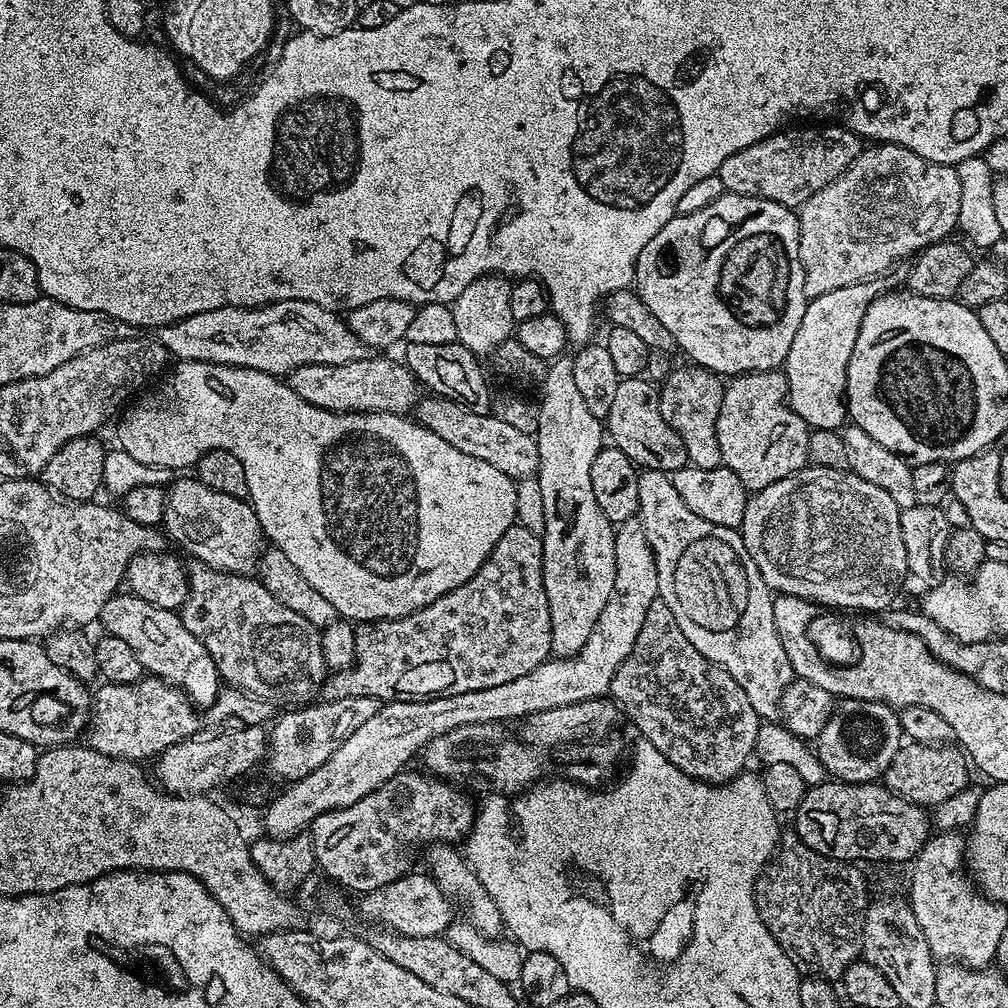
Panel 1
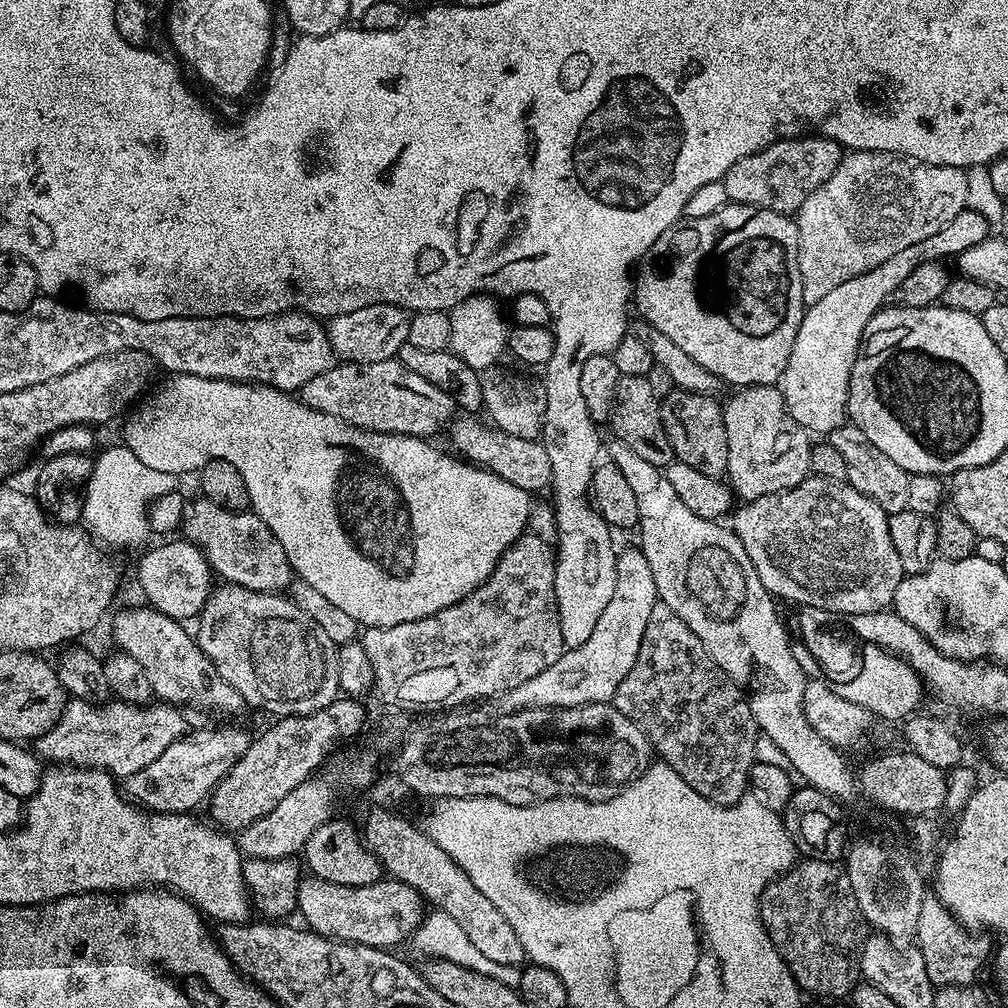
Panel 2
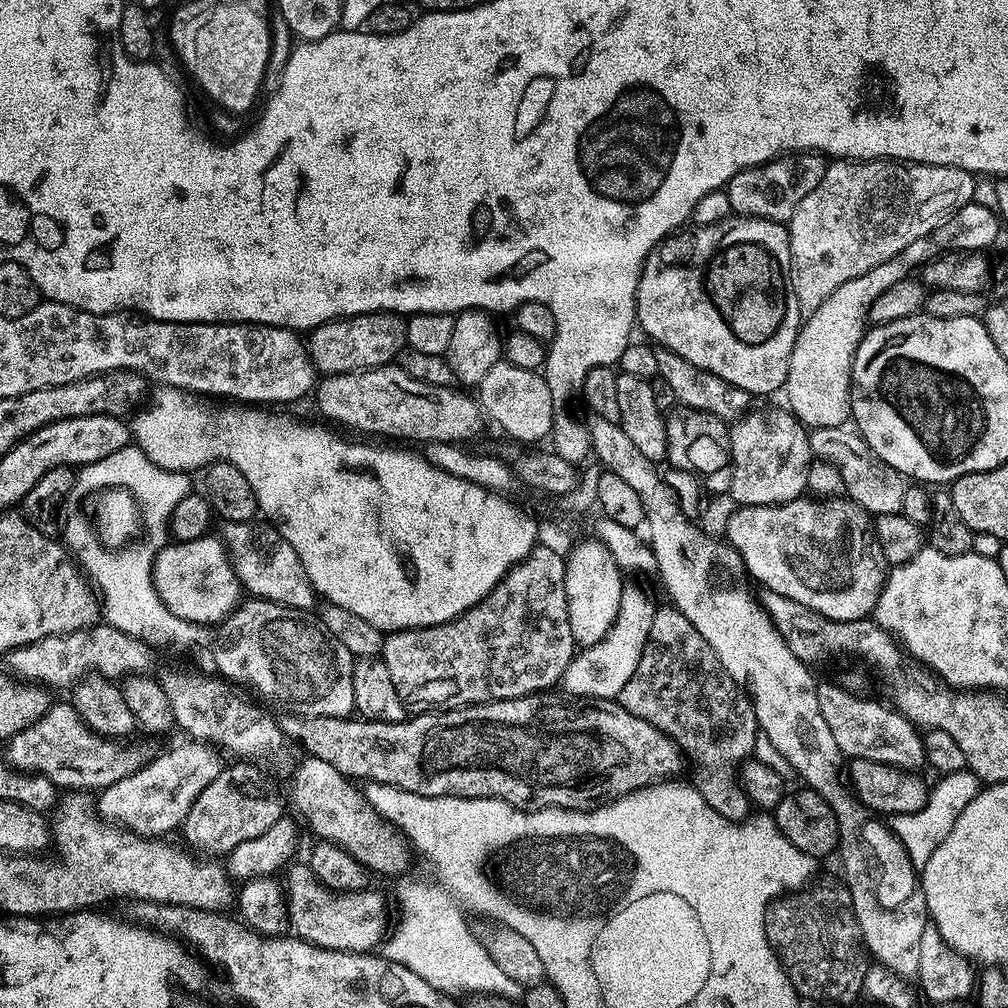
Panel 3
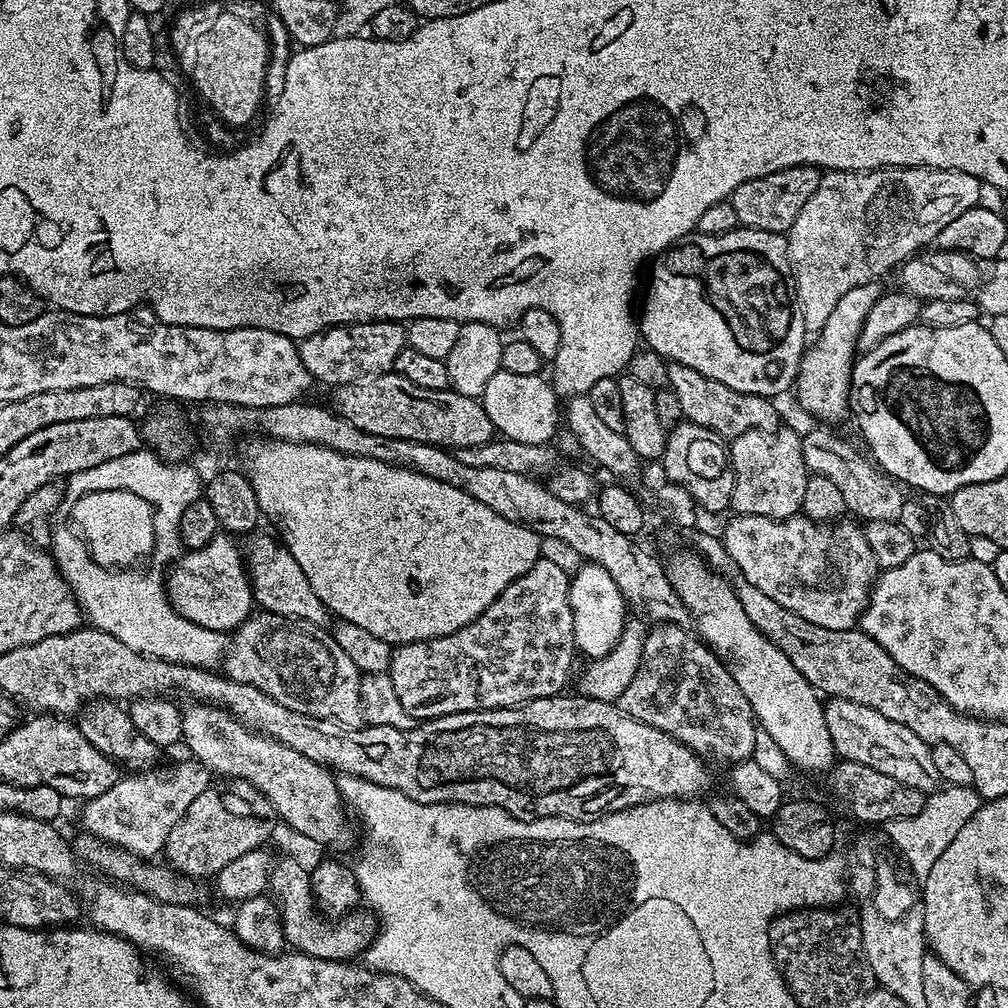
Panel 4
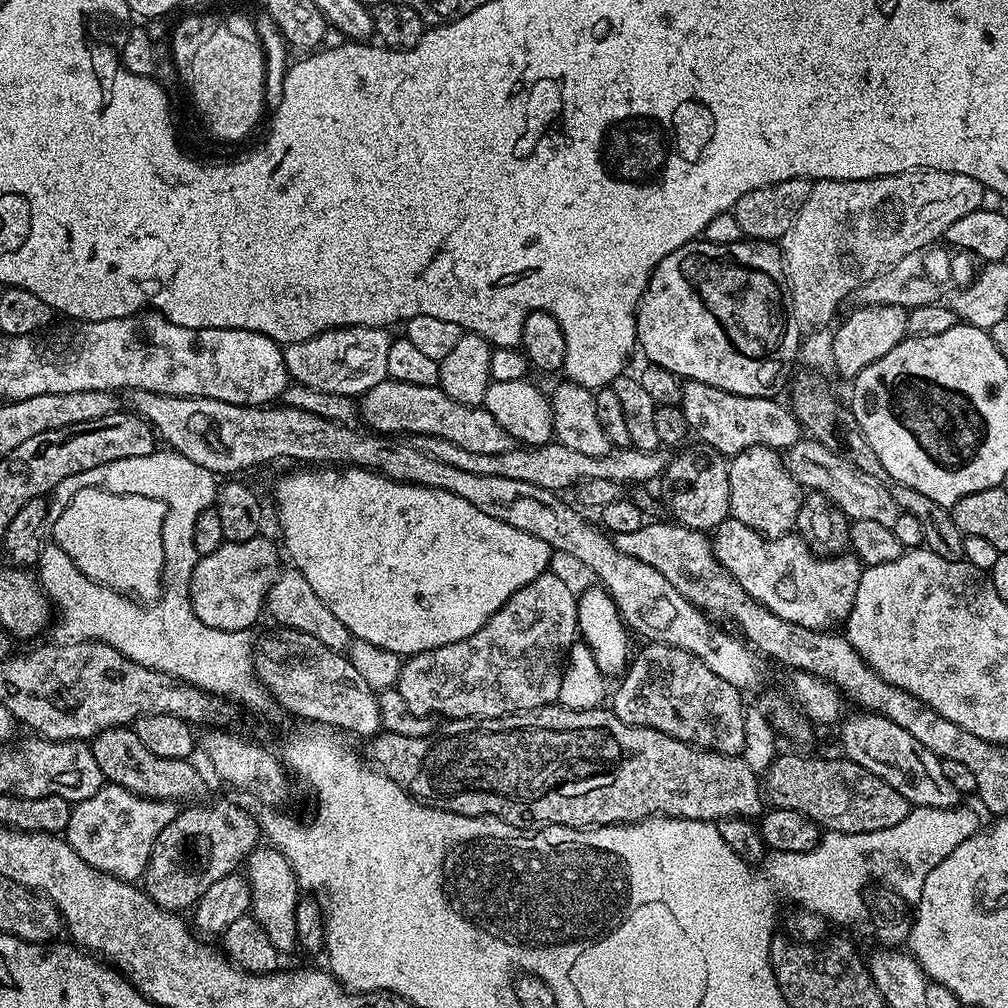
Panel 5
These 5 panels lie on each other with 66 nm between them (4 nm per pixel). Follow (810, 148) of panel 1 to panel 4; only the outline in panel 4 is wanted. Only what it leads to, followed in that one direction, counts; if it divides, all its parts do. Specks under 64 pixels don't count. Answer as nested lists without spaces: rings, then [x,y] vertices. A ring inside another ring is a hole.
[[[803,164],[790,166],[786,170],[778,170],[774,174],[766,174],[762,178],[750,178],[738,186],[730,197],[734,206],[734,214],[738,214],[738,225],[754,230],[770,230],[786,234],[794,226],[794,218],[806,206],[810,194],[818,190],[821,169]]]

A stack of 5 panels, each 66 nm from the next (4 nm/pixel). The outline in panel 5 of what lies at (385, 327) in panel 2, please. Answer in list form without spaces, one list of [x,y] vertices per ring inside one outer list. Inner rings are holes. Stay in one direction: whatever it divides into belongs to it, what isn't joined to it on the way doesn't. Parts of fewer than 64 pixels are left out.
[[[352,325],[328,329],[301,343],[285,345],[284,361],[289,377],[307,388],[339,396],[362,396],[387,379],[388,356],[393,337],[385,328]]]

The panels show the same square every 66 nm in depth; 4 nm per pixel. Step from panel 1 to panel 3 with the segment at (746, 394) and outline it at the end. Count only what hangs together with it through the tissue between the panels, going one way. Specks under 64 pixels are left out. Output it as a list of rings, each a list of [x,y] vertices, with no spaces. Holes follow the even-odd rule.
[[[783,407],[772,408],[769,412],[754,412],[748,410],[743,416],[739,417],[731,425],[730,435],[732,438],[732,487],[730,489],[730,496],[733,496],[737,501],[737,505],[743,506],[749,504],[750,506],[766,506],[767,504],[785,504],[791,500],[798,500],[801,496],[805,495],[808,487],[808,467],[812,465],[814,459],[812,451],[810,450],[810,442],[808,441],[809,429],[797,420],[792,412],[785,410]]]

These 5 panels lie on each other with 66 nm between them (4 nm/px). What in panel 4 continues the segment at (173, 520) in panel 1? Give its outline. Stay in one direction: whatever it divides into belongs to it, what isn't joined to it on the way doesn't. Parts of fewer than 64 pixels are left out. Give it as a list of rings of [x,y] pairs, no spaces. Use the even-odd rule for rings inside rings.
[[[256,534],[251,537],[252,549],[246,552],[248,578],[252,581],[252,599],[265,612],[282,614],[286,618],[298,618],[311,624],[323,625],[330,613],[314,594],[306,574],[302,574],[302,566],[294,562],[294,554],[285,548],[279,539],[271,540],[268,536]]]

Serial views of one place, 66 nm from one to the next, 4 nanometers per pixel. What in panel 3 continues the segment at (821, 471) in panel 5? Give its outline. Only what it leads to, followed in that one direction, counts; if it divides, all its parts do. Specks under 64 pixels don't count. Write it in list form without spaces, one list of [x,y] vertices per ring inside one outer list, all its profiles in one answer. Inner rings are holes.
[[[826,426],[809,431],[808,441],[813,457],[826,460],[838,466],[847,499],[853,500],[859,508],[873,517],[894,514],[902,510],[902,494],[906,487],[905,477],[895,472],[886,462],[882,462],[872,453],[869,446],[855,427]]]

